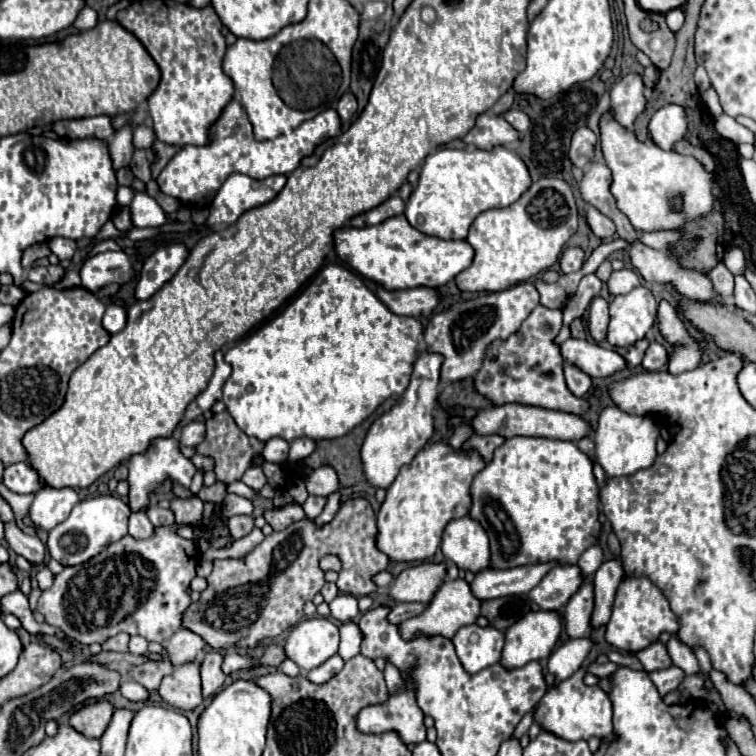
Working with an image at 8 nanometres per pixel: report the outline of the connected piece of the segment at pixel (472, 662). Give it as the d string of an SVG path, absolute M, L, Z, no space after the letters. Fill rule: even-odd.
M477 623L461 627L453 635L457 657L467 673L479 673L485 667L499 663L505 645L505 635L493 625L479 627Z

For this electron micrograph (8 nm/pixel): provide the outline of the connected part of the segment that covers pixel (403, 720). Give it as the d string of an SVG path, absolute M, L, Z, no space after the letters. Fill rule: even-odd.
M405 687L401 695L389 697L389 703L377 707L365 707L357 717L357 729L363 733L397 731L407 745L425 741L423 711L417 707L413 689Z

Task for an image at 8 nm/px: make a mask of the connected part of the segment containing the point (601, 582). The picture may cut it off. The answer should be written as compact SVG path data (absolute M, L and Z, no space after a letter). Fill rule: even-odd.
M613 557L605 561L593 575L593 589L595 589L595 611L591 617L591 625L599 627L609 621L611 605L615 599L615 591L625 577L625 567L621 557Z

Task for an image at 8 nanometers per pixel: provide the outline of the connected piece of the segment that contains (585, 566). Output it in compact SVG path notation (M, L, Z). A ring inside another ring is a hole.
M595 545L595 547L591 547L591 549L587 549L585 553L581 554L577 565L583 569L583 573L591 575L591 569L597 569L602 564L602 561L603 550L599 545Z

